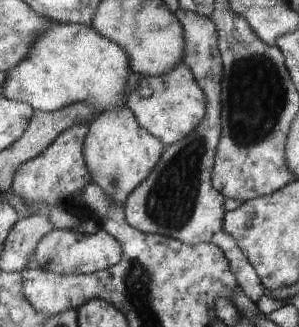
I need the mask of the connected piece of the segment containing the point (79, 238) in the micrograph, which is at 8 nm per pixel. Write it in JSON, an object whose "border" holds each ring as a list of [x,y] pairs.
{"border":[[[56,228],[38,242],[33,255],[34,259],[38,261],[38,268],[62,275],[72,275],[91,274],[95,271],[108,269],[120,262],[124,253],[121,243],[118,243],[113,235],[103,229],[88,235],[88,233],[76,233],[70,228]]]}

